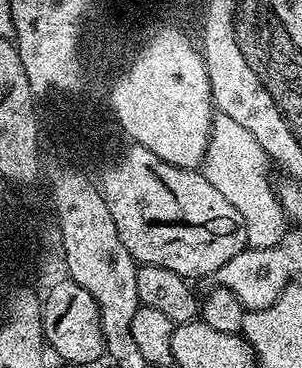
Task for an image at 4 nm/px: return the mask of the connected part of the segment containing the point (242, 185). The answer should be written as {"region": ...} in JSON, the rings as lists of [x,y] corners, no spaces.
{"region":[[[216,114],[212,118],[211,136],[201,173],[211,182],[213,189],[217,189],[217,193],[221,193],[221,197],[241,213],[249,247],[272,247],[280,243],[285,234],[283,204],[267,180],[267,166],[269,160],[265,149],[261,149],[257,137],[253,137],[249,129],[241,129],[233,117]]]}

